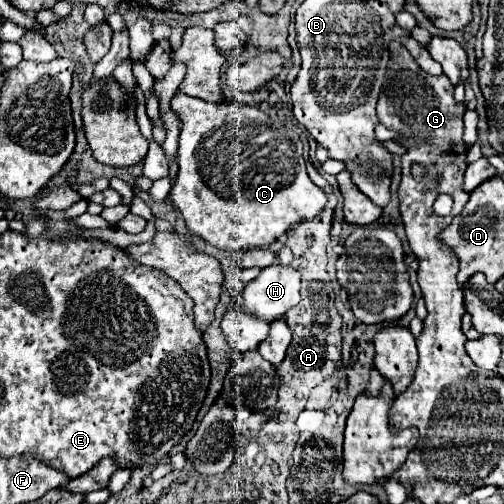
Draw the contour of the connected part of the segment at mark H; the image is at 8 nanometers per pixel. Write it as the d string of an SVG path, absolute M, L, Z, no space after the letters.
M266 266L246 286L242 298L254 318L274 322L300 302L300 272L292 266Z

